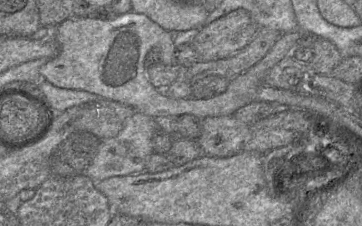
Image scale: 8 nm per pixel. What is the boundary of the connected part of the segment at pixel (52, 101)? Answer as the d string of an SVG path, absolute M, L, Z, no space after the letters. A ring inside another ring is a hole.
M47 81L40 82L38 87L43 95L41 99L47 104L55 117L56 114L62 113L71 107L105 100L86 91L58 88Z

